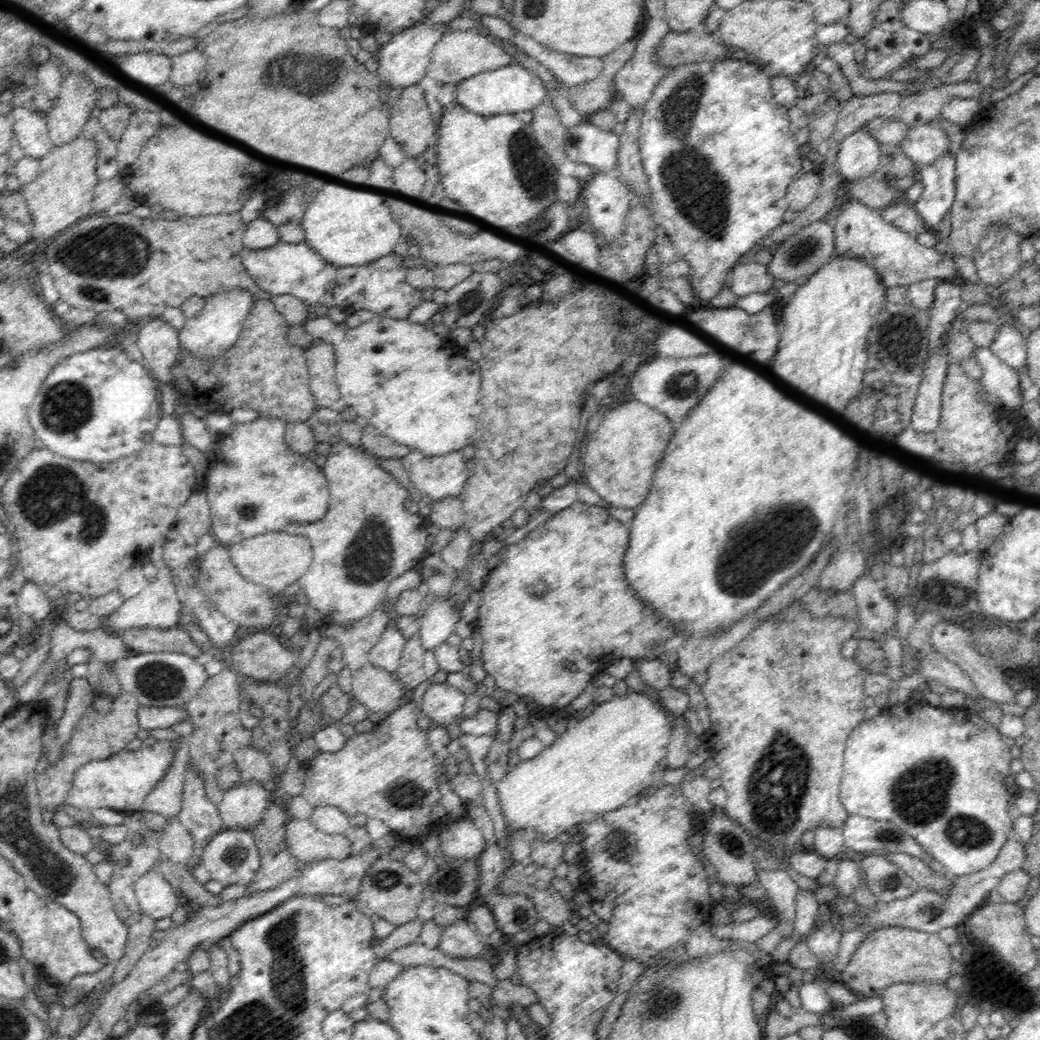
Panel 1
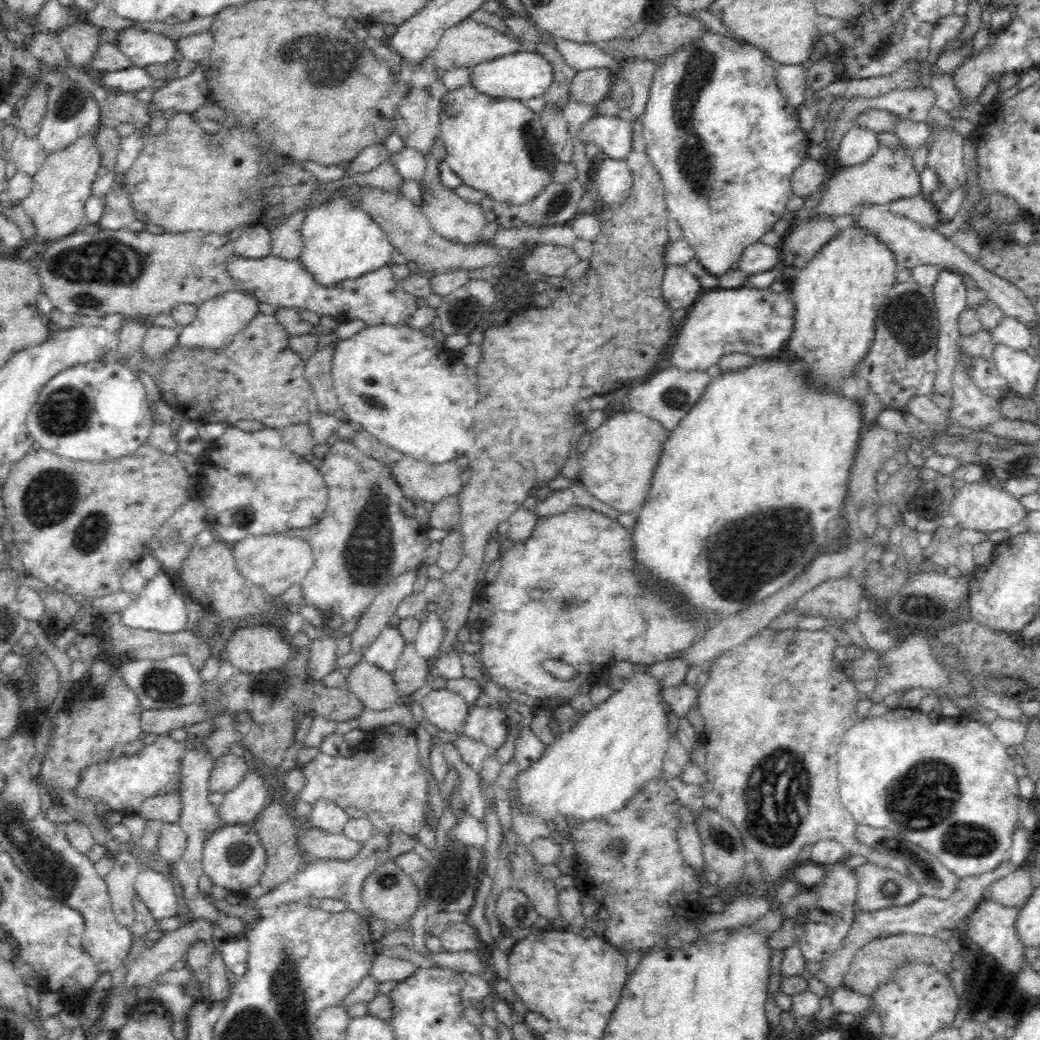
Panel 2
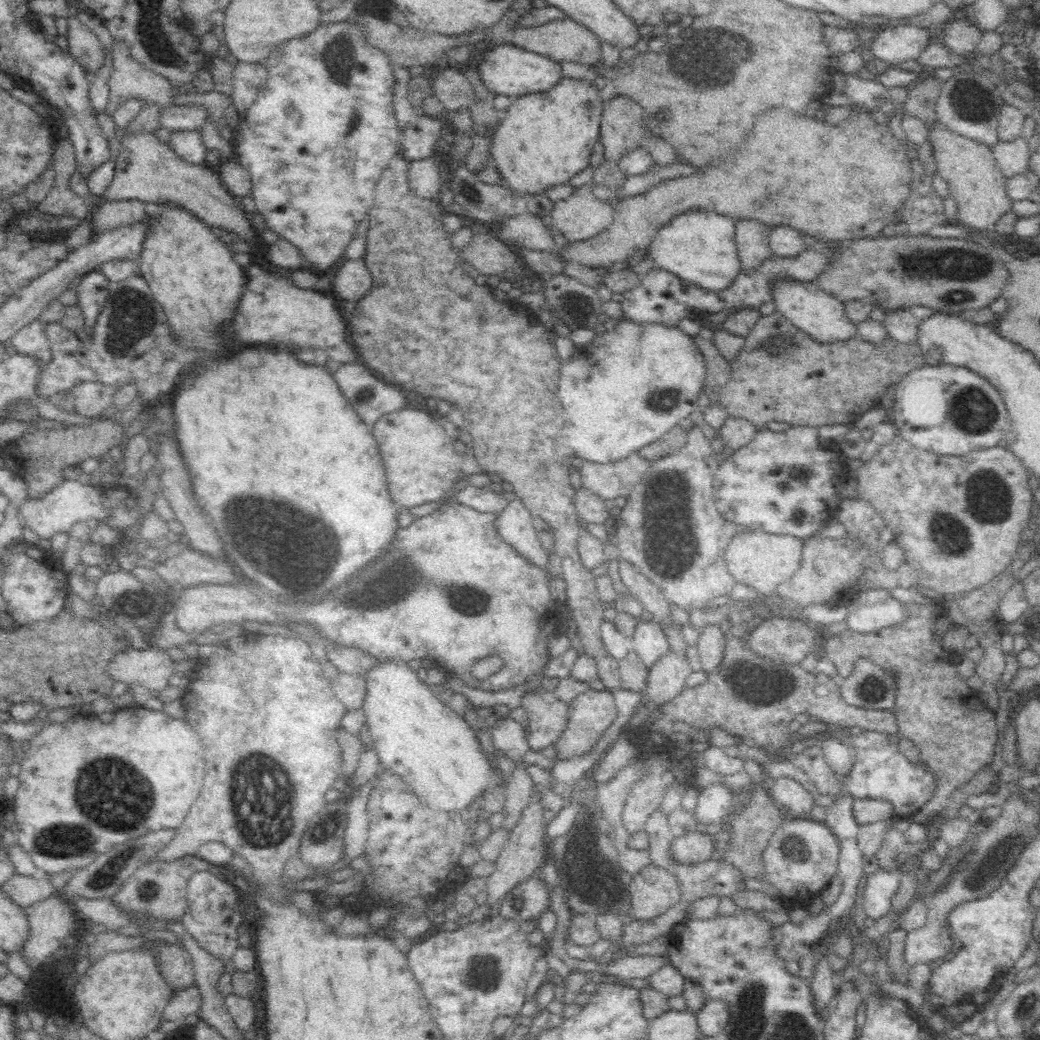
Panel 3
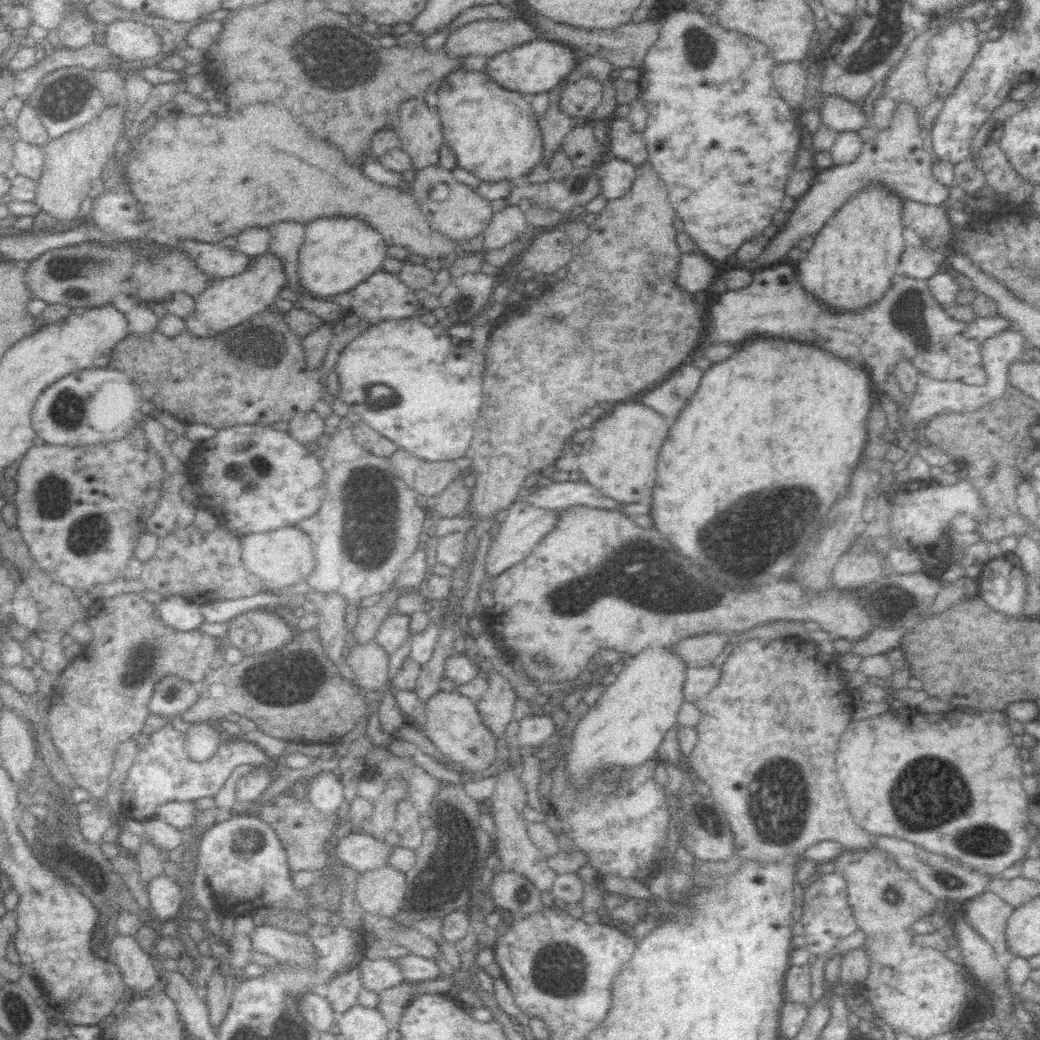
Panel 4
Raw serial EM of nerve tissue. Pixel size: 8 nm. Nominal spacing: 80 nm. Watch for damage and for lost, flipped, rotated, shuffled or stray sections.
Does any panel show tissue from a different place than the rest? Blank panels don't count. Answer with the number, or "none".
none

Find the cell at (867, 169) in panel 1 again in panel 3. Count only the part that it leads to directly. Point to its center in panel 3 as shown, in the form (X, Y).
(189, 146)

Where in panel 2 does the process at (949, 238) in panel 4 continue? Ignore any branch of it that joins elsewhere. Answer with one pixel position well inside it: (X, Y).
(920, 209)

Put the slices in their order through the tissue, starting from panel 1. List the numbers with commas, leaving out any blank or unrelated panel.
1, 2, 3, 4

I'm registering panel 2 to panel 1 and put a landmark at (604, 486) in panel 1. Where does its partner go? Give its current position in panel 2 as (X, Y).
(600, 494)

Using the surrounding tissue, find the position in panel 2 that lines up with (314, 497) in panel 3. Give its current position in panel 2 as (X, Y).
(725, 497)

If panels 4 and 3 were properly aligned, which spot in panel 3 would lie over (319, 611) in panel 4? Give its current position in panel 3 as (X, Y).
(720, 611)

